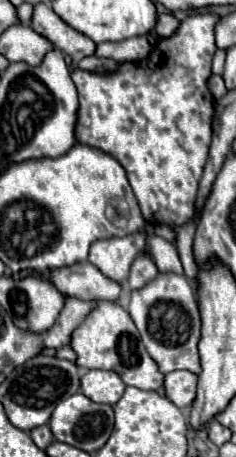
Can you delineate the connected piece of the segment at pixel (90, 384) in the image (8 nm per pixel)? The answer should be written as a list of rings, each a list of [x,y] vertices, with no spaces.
[[[88,370],[82,376],[80,390],[94,402],[116,404],[124,394],[126,384],[122,382],[122,378],[118,378],[118,374],[110,374],[106,370]]]

